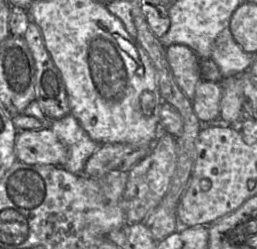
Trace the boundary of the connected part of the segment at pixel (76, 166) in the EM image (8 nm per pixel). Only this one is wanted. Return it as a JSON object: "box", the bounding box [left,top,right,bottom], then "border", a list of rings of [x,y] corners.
{"box":[22,101,101,175],"border":[[[33,101],[22,115],[35,117],[49,127],[68,150],[68,160],[63,168],[70,173],[83,175],[88,159],[101,145],[91,139],[71,113],[64,118],[50,120],[45,116],[38,102]]]}

